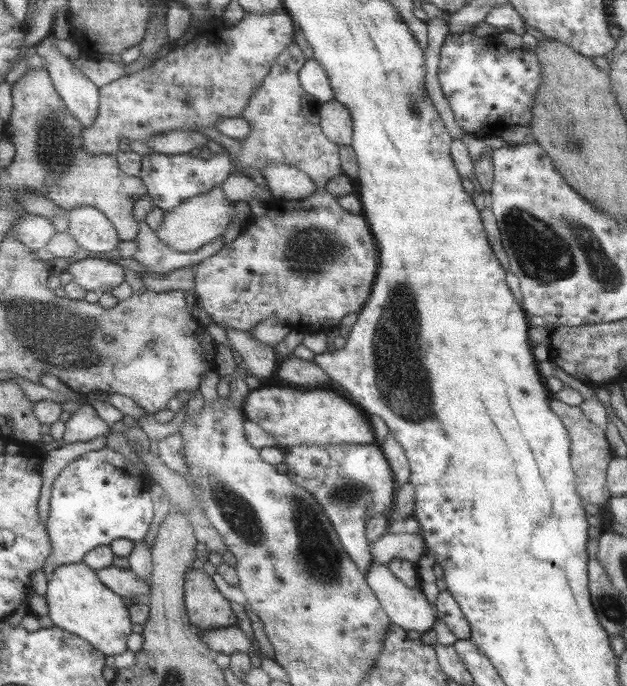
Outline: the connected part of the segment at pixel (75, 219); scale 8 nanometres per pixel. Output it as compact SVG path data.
M80 206L67 210L67 232L79 248L92 253L111 252L117 248L119 237L108 218L96 208Z

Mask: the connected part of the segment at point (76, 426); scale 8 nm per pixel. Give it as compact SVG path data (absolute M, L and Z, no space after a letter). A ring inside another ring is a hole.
M83 404L83 407L79 407L70 415L69 419L64 422L62 444L87 442L109 432L110 426L97 417L96 411L89 404Z

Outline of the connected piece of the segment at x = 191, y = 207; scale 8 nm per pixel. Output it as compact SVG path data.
M220 185L214 186L205 194L187 197L175 208L163 211L162 223L158 226L155 234L161 242L177 252L193 252L201 248L203 244L211 242L213 238L222 236L227 224L233 218L235 212L233 204L235 202L227 200Z

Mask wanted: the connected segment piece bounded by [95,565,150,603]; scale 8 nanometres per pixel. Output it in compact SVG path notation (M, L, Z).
M111 565L95 572L97 578L117 596L149 602L150 583L137 577L131 569Z

